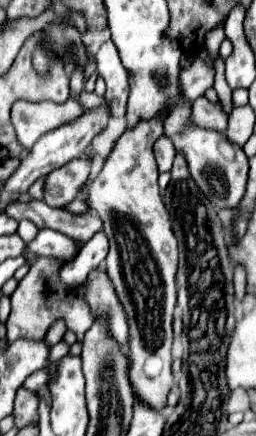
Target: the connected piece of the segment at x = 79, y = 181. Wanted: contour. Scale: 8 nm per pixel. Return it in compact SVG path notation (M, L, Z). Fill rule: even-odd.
M80 157L74 159L70 163L66 163L64 167L52 171L46 179L44 179L44 203L56 209L66 209L68 203L72 203L84 183L88 181L90 175L90 159L88 157Z

